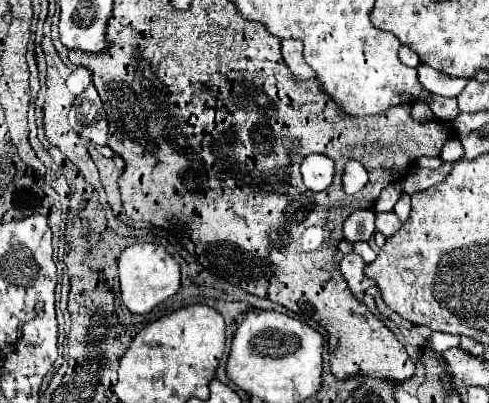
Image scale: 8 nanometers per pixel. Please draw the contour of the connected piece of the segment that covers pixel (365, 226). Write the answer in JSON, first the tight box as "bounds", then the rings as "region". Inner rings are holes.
{"bounds":[344,210,374,242],"region":[[[356,210],[344,222],[344,238],[348,242],[368,242],[374,234],[374,212],[372,210]]]}

